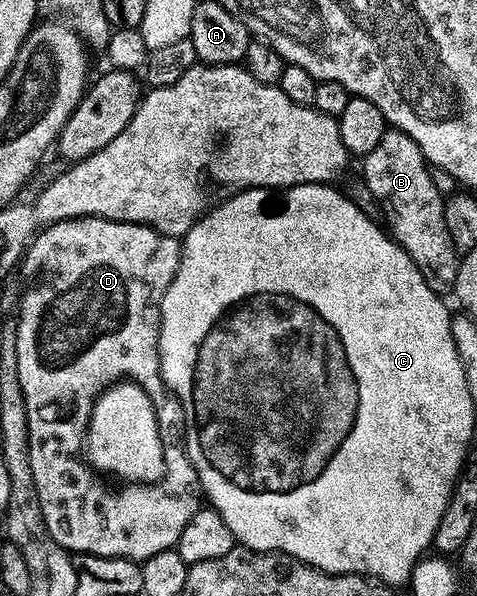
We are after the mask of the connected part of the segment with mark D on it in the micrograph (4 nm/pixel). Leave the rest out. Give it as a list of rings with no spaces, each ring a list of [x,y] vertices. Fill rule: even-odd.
[[[70,217],[62,221],[56,221],[53,225],[41,228],[32,238],[32,244],[28,246],[22,258],[22,270],[29,277],[28,286],[18,301],[20,309],[20,321],[16,326],[16,350],[18,351],[18,379],[22,383],[22,395],[26,399],[26,419],[28,420],[28,434],[30,435],[30,467],[34,471],[34,487],[38,487],[38,503],[42,507],[42,519],[50,531],[50,535],[69,553],[89,553],[99,557],[125,557],[127,561],[143,563],[158,551],[175,549],[178,543],[178,535],[182,535],[182,527],[194,519],[194,515],[202,508],[202,490],[200,480],[192,466],[192,460],[188,458],[185,446],[179,445],[177,449],[168,449],[168,481],[164,485],[156,485],[156,489],[124,489],[120,497],[116,493],[104,493],[88,472],[93,466],[81,460],[81,452],[85,448],[87,434],[85,428],[88,425],[92,408],[101,400],[100,393],[107,391],[111,385],[119,381],[133,381],[135,388],[141,389],[157,403],[160,403],[160,425],[164,425],[164,441],[182,441],[182,425],[179,420],[174,421],[171,405],[167,402],[170,394],[160,374],[160,304],[174,279],[174,275],[180,266],[181,242],[177,238],[159,233],[149,225],[135,225],[125,221],[108,221],[104,217]]]

